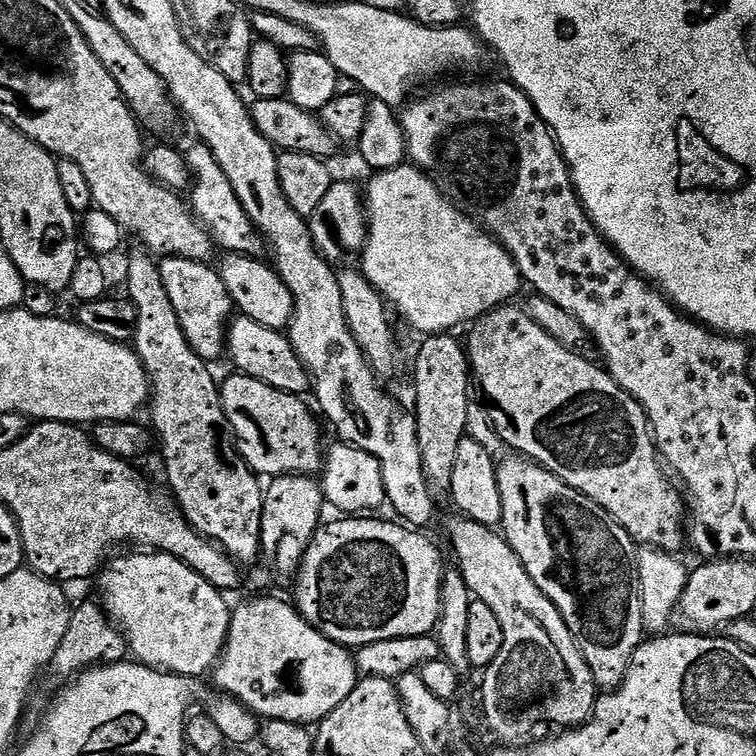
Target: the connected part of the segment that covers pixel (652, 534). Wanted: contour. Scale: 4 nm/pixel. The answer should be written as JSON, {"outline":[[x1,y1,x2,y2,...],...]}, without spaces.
{"outline":[[501,306,481,316,479,320,471,325,470,331,472,333,469,334,468,340,466,339,470,376,475,383,476,380,480,383,481,394,489,400,488,420,492,423,493,430,512,447,511,451,513,453,539,464,541,468,554,473,559,480,566,481,574,490,586,494,586,498,598,502,598,506,602,506,602,510,606,510,608,515,615,518,630,533,637,545,658,548,660,551,669,554,680,554,680,551,686,548,686,504,681,493,679,491,676,493,672,489,671,482,664,477,666,468,656,451,656,442,652,439,648,414,643,406,626,390,622,390,618,386,618,382,614,382,612,375,599,363,566,350,566,346,554,342,554,338,550,338,550,334,546,334,546,330,542,330,542,326,538,326,538,322,534,322,534,318,530,318,530,314,523,307,512,307]]}

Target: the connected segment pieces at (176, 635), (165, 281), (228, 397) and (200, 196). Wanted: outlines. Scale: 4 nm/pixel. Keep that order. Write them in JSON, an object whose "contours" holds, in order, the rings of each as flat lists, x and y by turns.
{"contours":[[[155,550,129,552,132,552,129,556,117,555,109,559,98,576,98,592,100,590,104,595,103,607,109,620,123,632,129,653,141,664,164,669,185,678,200,678,204,676,203,672,211,673,224,651,228,627,232,621,230,604,224,601,225,593,206,582,202,574,186,566,177,556]],[[181,256,163,257,159,266,162,284,166,286,174,312,178,315,183,334,186,335,191,348,203,360,214,362,214,359,222,356,225,351,227,325,234,312,232,298,219,271,205,261]],[[232,374,232,377,230,377,228,381,223,381,223,383,221,383,220,397,222,398,222,406,226,410,226,418,232,427,232,434,236,442,236,449,240,451,241,458,243,458,250,467,252,467,252,471,255,472,257,476,261,478,275,478,277,476,295,476,297,474,316,474,321,471,326,455,322,444,320,448,321,421,318,419,317,413,315,411,312,413,311,410,303,404,305,401,301,399,301,397,291,396,289,392,283,392,274,386,266,386,266,382,258,382,258,378,250,378,249,376,243,374]],[[203,142,195,143,186,148,188,165,192,171,190,189,192,213,203,224,217,249,222,248,225,253,234,255,263,257,266,252,264,235,256,229,250,214,242,210,242,202,238,202,238,194,234,194,234,186,230,186,230,178,222,174,222,166,218,166,218,158,214,158,208,145]]]}

